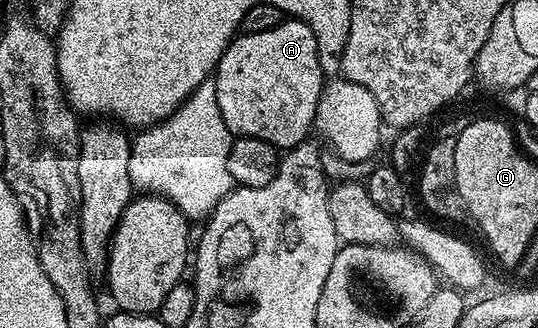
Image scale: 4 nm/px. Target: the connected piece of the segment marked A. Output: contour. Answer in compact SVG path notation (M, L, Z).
M288 18L274 28L266 28L266 32L241 33L233 38L226 52L222 52L222 60L218 60L214 81L222 120L226 120L226 128L233 136L266 140L266 144L287 152L309 137L316 121L318 100L326 85L326 75L320 66L314 32L297 18Z

